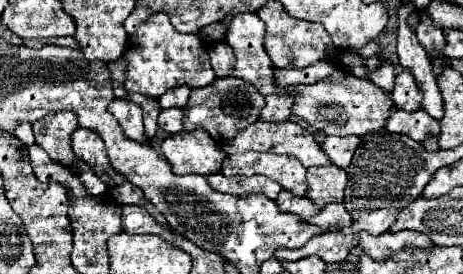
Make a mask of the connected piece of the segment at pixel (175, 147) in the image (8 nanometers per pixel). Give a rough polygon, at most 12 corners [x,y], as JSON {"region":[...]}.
{"region":[[203,128],[161,144],[175,174],[221,170],[225,152]]}

